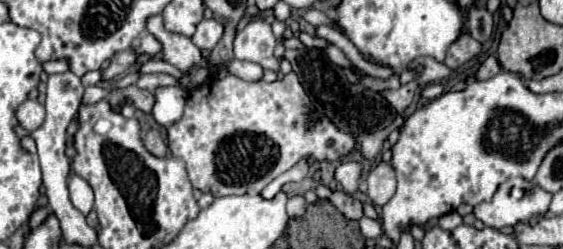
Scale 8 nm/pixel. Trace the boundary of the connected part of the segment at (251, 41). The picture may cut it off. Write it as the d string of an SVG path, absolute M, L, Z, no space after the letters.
M264 19L250 21L242 31L238 31L234 41L234 59L260 63L264 69L280 71L280 61L272 55L276 47L276 37L272 27Z

